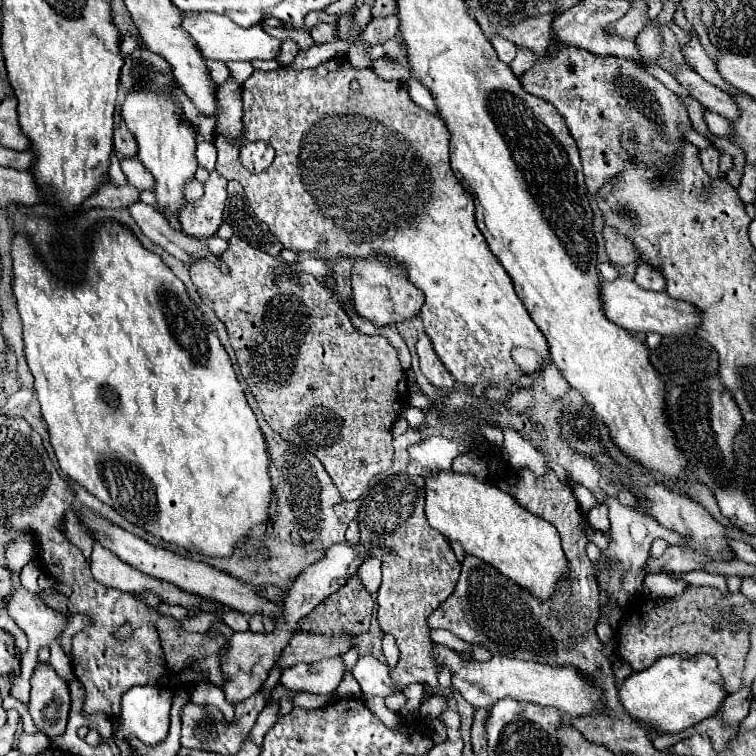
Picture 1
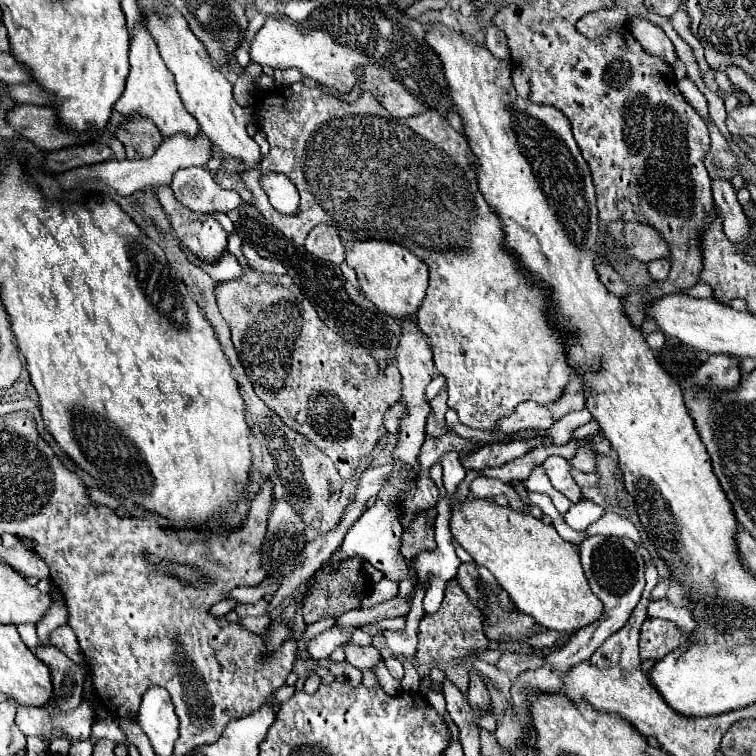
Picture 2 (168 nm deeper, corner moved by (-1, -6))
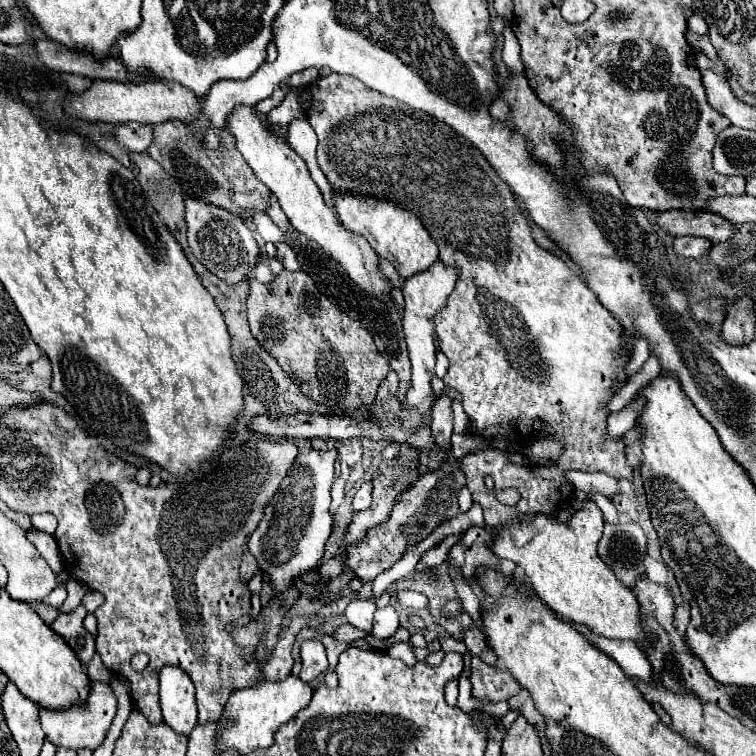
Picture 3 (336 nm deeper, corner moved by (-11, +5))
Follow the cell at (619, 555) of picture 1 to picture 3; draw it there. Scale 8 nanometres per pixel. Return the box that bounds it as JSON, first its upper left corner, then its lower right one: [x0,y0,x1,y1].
[599,525,645,587]

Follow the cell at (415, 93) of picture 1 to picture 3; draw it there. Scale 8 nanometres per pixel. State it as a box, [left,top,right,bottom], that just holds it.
[491,97,511,119]

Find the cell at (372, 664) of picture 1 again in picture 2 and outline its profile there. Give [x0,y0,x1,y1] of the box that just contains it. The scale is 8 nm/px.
[345,646,381,672]

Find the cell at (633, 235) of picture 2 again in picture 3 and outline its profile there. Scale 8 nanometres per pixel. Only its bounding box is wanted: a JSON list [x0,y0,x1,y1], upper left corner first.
[657,209,735,243]

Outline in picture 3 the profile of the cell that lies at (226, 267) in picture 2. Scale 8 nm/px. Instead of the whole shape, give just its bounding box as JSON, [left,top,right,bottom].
[251,259,275,283]

